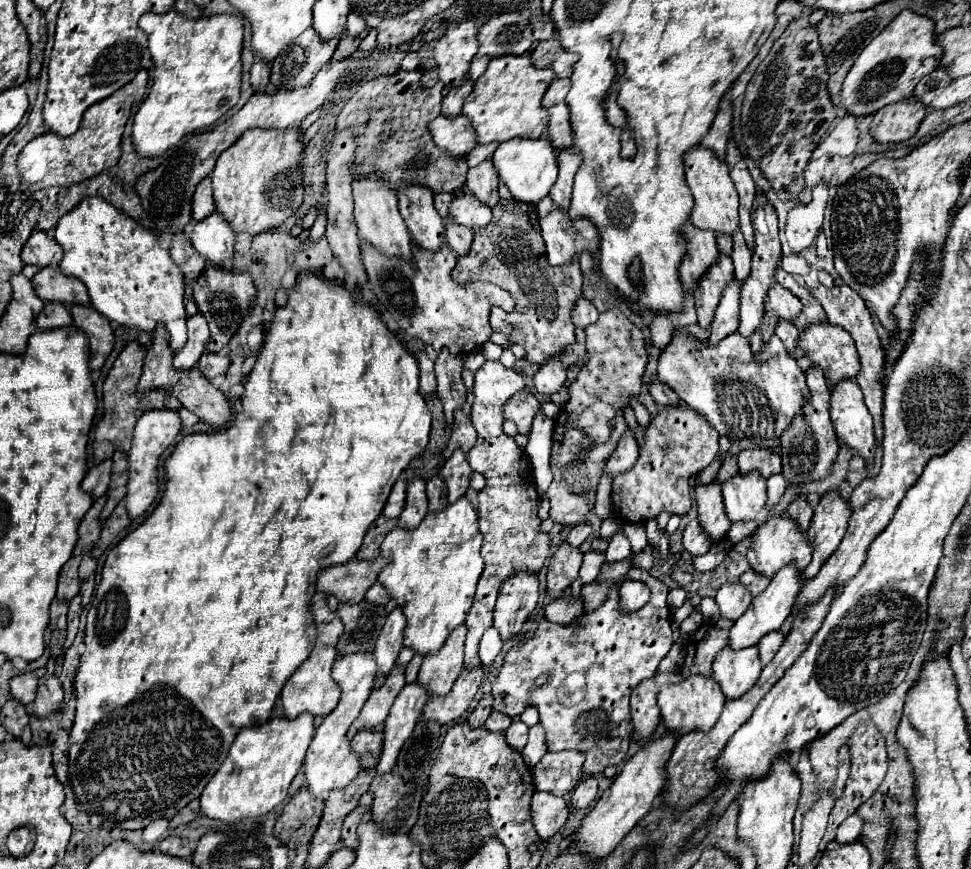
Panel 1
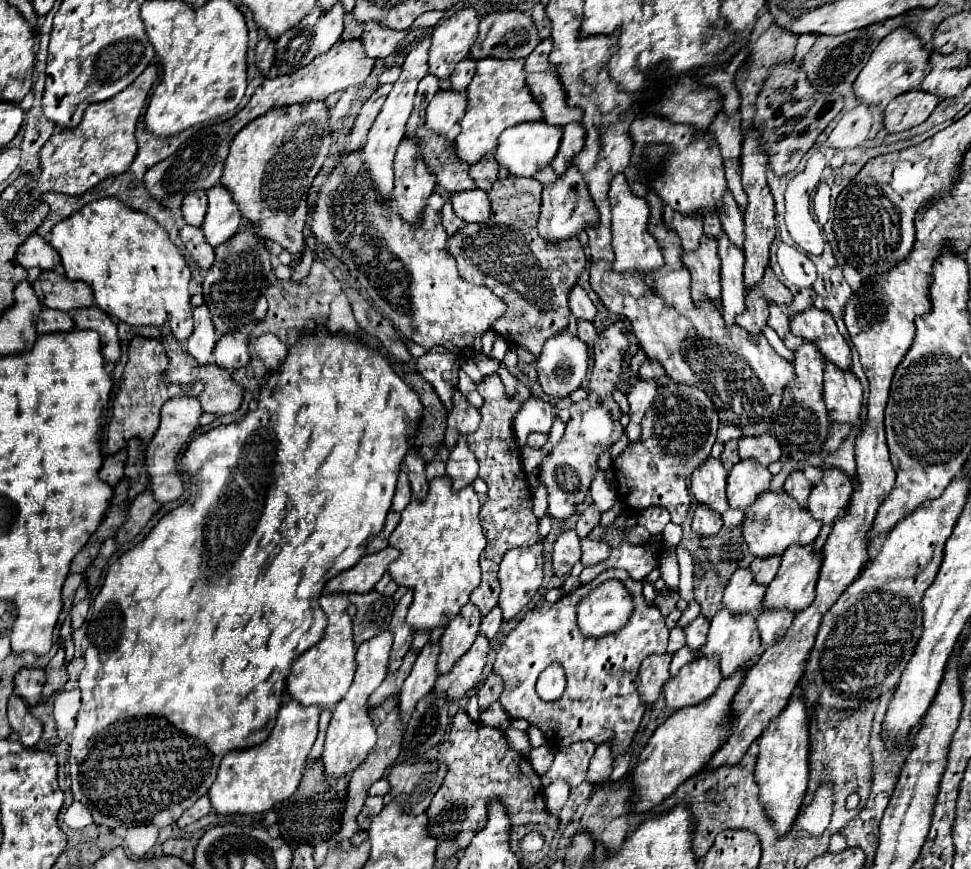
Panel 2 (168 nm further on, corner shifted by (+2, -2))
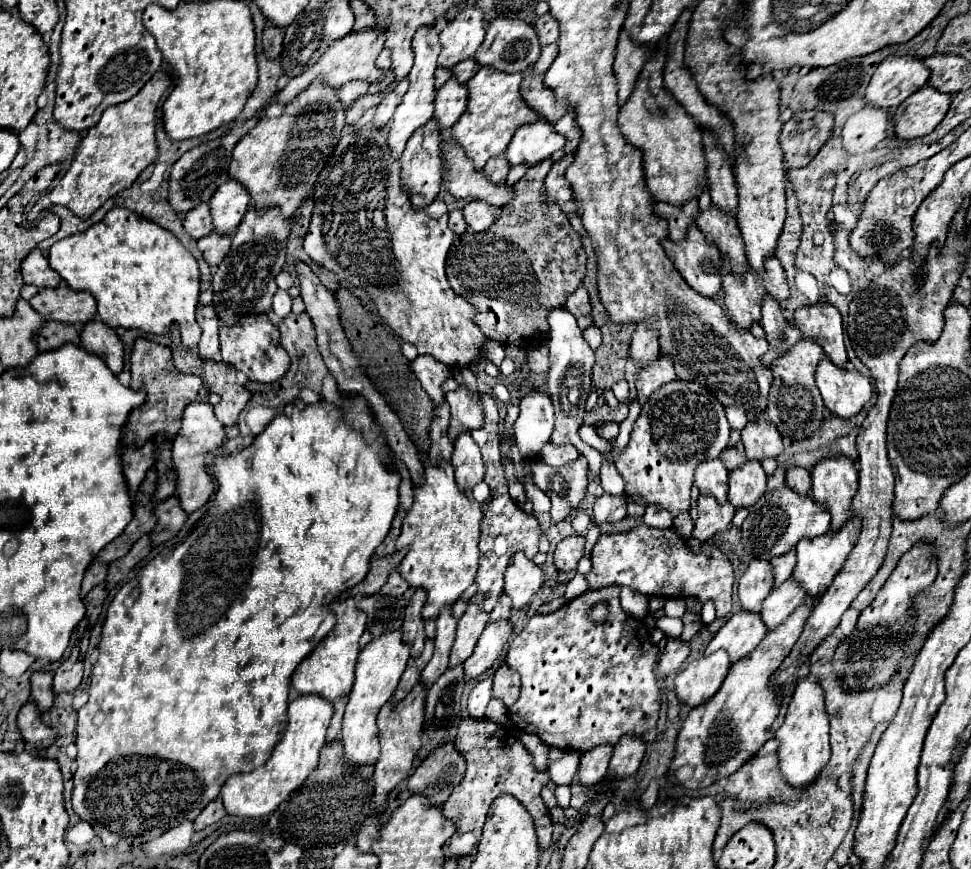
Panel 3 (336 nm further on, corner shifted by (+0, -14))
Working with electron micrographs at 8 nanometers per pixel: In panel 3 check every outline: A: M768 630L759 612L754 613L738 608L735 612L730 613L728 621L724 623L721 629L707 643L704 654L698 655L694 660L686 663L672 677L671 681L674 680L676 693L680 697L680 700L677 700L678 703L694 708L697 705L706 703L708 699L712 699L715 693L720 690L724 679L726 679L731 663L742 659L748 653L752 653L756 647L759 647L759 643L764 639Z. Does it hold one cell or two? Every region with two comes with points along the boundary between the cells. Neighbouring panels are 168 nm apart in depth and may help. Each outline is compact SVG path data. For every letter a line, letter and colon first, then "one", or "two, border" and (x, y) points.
A: two, border (703, 654), (723, 649), (732, 661)

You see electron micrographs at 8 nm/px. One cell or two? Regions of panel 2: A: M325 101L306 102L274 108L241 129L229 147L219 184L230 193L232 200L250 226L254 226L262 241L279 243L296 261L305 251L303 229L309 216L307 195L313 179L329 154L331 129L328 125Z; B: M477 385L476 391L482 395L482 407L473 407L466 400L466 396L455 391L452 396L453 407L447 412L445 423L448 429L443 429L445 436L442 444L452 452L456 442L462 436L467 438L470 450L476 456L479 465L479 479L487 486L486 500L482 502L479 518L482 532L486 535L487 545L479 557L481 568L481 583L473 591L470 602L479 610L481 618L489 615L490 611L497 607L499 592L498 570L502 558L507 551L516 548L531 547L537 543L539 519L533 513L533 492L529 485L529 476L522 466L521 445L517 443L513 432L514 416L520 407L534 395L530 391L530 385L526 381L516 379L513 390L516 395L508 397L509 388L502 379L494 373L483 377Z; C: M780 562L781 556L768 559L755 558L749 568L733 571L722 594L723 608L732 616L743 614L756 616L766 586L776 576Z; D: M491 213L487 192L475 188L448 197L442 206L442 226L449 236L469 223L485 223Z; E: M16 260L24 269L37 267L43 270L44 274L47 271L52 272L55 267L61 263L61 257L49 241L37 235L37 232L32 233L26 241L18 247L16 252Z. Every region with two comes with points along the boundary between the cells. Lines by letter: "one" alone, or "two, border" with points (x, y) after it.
A: one
B: two, border (479, 409), (480, 420), (477, 428), (466, 437)
C: two, border (749, 568), (753, 580), (765, 586)
D: two, border (448, 200), (453, 212), (465, 223)
E: one

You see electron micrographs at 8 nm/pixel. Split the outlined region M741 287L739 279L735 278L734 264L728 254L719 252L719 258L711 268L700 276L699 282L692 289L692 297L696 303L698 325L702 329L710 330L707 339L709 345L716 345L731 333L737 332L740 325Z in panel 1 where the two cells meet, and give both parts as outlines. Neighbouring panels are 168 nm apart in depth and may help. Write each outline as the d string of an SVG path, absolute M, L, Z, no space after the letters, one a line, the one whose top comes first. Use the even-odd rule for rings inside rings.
M719 252L718 260L703 276L700 276L699 282L692 289L698 316L697 324L702 329L710 330L719 299L733 280L735 280L733 261L730 255Z
M735 278L724 289L712 320L710 337L707 339L709 345L716 345L731 333L737 332L737 326L740 325L741 287L739 279Z

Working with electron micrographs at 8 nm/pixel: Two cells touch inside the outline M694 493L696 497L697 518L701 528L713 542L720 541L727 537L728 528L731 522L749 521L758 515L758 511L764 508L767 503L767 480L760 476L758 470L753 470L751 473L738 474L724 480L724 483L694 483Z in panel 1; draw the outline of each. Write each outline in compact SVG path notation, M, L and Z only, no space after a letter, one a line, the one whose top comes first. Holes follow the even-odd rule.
M758 470L724 480L723 503L730 522L749 521L767 503L767 480Z
M714 480L708 484L694 483L694 487L701 528L713 542L726 538L731 522L726 516L721 483Z

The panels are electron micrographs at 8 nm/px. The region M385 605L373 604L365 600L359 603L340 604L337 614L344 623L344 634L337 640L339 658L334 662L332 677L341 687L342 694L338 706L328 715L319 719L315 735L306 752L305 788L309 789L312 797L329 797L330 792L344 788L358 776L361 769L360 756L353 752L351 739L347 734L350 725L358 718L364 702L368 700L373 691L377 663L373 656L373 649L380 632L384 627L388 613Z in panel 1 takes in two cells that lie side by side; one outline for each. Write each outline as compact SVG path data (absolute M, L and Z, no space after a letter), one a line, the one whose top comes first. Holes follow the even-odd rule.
M365 600L340 604L337 614L344 623L344 634L337 640L339 657L358 652L373 652L388 613L385 605Z
M358 652L337 658L332 669L332 677L341 687L342 694L338 706L328 715L319 719L315 735L306 752L305 763L305 788L309 789L312 797L329 797L330 792L344 788L358 776L361 769L360 756L353 752L351 739L347 734L350 725L358 718L364 702L368 700L373 691L377 663L373 652Z

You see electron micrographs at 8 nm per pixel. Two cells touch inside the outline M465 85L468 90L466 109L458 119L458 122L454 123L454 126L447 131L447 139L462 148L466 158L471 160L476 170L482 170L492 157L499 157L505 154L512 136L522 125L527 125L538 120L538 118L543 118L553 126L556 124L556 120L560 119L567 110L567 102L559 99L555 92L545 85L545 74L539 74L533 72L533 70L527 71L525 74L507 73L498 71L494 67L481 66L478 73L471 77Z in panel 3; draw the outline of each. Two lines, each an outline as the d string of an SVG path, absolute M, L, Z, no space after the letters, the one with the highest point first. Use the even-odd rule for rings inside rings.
M481 66L478 73L466 82L466 109L458 122L447 131L447 139L462 148L474 169L482 170L492 157L505 154L515 131L522 125L538 120L538 112L528 106L520 95L520 84L524 76L523 73L507 73L494 67Z
M525 72L520 84L520 95L528 106L538 112L539 118L546 119L553 126L567 110L567 102L555 95L551 88L545 85L545 74Z

